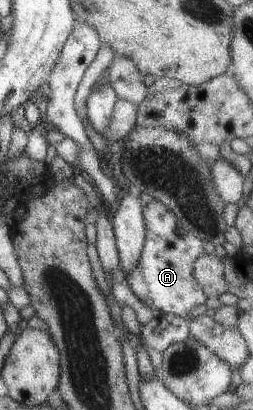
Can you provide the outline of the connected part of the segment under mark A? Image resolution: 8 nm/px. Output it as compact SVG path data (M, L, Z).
M152 201L144 206L145 241L138 265L126 276L125 283L134 295L148 307L160 311L188 317L190 311L207 300L204 289L192 275L194 261L204 254L202 239L188 233L178 221L178 216L163 203Z

